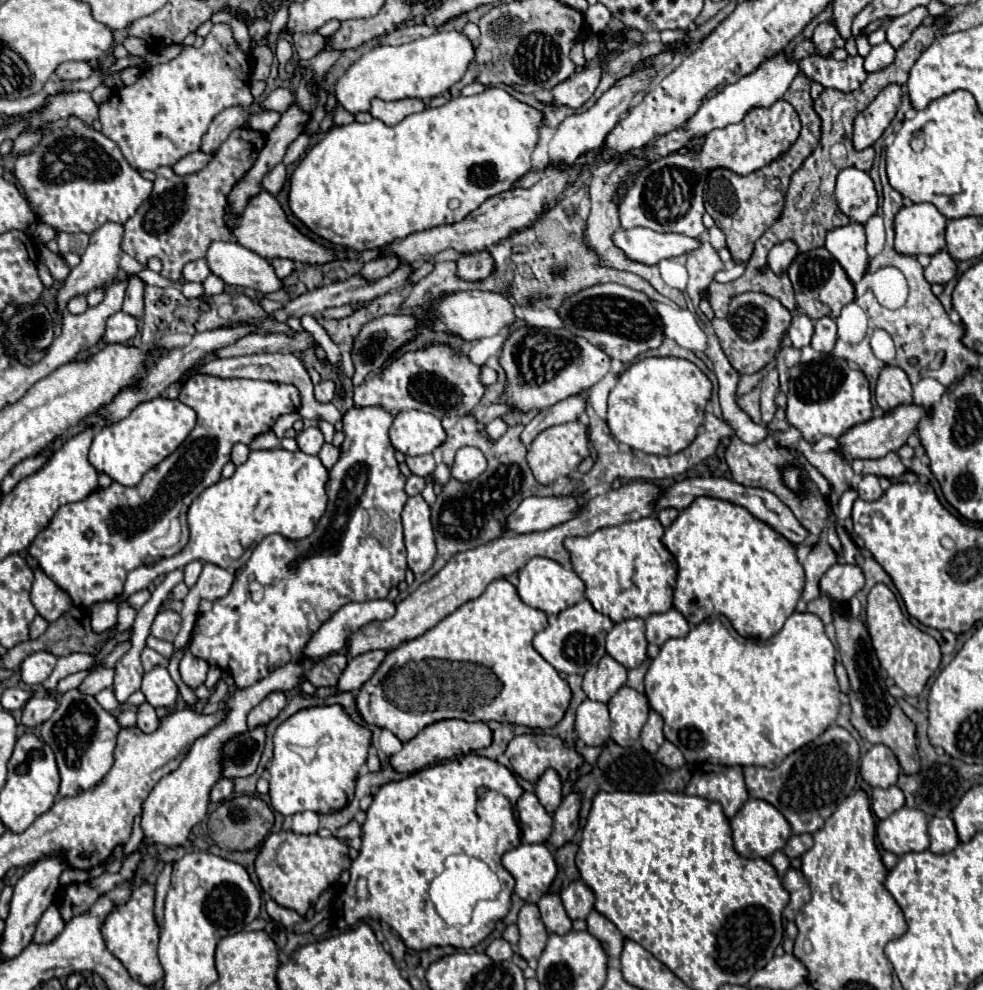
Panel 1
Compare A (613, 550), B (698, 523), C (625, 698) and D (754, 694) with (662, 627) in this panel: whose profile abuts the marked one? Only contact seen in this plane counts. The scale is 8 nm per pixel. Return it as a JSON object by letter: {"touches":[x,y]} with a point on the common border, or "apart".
{"A":{"touches":[658,613]},"B":{"touches":[683,615]},"C":"apart","D":{"touches":[677,637]}}

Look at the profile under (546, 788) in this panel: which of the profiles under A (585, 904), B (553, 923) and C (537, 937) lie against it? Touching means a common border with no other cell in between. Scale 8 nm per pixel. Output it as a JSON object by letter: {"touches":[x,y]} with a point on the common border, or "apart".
{"A":"apart","B":"apart","C":"apart"}

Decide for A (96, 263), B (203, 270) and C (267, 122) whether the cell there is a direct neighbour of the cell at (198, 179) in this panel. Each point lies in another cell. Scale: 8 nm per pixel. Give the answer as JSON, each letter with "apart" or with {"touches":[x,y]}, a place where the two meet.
{"A":{"touches":[122,238]},"B":{"touches":[188,262]},"C":{"touches":[257,130]}}

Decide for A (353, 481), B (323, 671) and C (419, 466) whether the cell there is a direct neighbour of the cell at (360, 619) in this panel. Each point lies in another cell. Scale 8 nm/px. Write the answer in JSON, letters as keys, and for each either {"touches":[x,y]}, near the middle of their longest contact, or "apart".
{"A":{"touches":[334,613]},"B":{"touches":[326,656]},"C":"apart"}

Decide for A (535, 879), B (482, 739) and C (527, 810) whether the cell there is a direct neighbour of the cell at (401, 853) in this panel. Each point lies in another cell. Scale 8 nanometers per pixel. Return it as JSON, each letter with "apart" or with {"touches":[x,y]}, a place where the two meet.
{"A":{"touches":[506,868]},"B":{"touches":[442,762]},"C":{"touches":[517,816]}}

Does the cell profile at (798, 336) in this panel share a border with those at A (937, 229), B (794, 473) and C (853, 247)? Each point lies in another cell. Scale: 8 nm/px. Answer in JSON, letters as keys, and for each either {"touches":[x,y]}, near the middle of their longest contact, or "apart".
{"A":"apart","B":"apart","C":"apart"}

